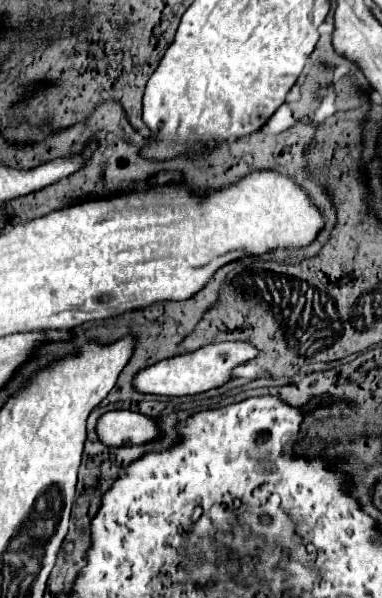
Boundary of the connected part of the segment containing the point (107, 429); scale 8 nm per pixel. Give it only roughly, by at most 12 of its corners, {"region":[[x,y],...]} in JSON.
{"region":[[111,410],[97,420],[105,446],[157,438],[149,416]]}

